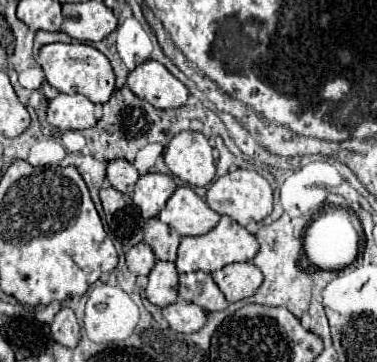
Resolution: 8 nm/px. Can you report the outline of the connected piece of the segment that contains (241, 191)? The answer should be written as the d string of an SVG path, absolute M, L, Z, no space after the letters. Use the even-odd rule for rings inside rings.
M236 169L210 183L208 193L206 193L206 203L216 213L228 215L240 225L248 225L250 221L260 223L264 217L272 213L272 187L260 173L252 169Z

